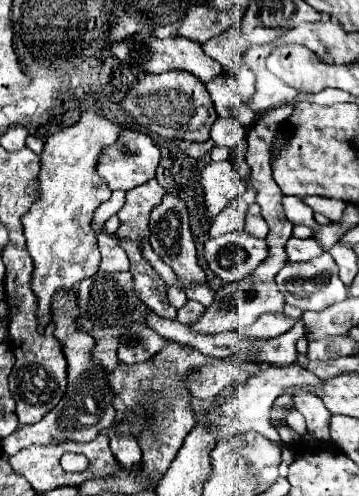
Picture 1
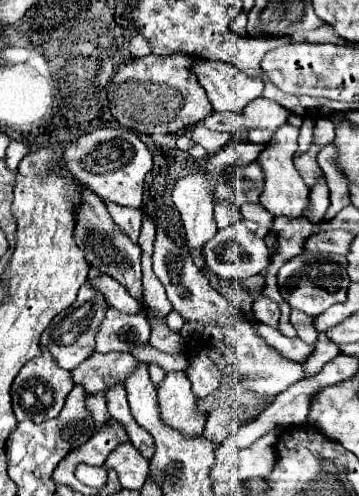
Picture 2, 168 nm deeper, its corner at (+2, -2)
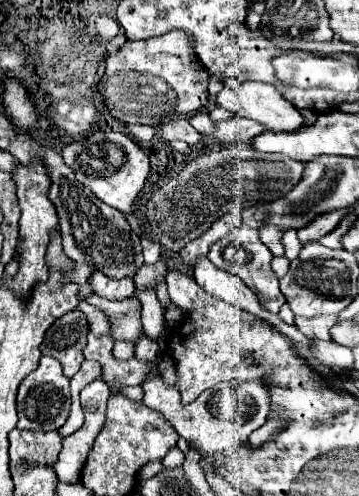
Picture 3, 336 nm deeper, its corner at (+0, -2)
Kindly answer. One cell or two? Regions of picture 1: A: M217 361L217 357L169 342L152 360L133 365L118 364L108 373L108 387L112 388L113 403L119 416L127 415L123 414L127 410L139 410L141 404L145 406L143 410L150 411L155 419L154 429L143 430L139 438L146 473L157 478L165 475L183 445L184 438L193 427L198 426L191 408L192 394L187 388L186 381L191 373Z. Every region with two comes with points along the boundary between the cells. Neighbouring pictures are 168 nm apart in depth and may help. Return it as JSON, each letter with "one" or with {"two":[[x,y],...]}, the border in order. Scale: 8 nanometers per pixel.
{"A":"one"}

